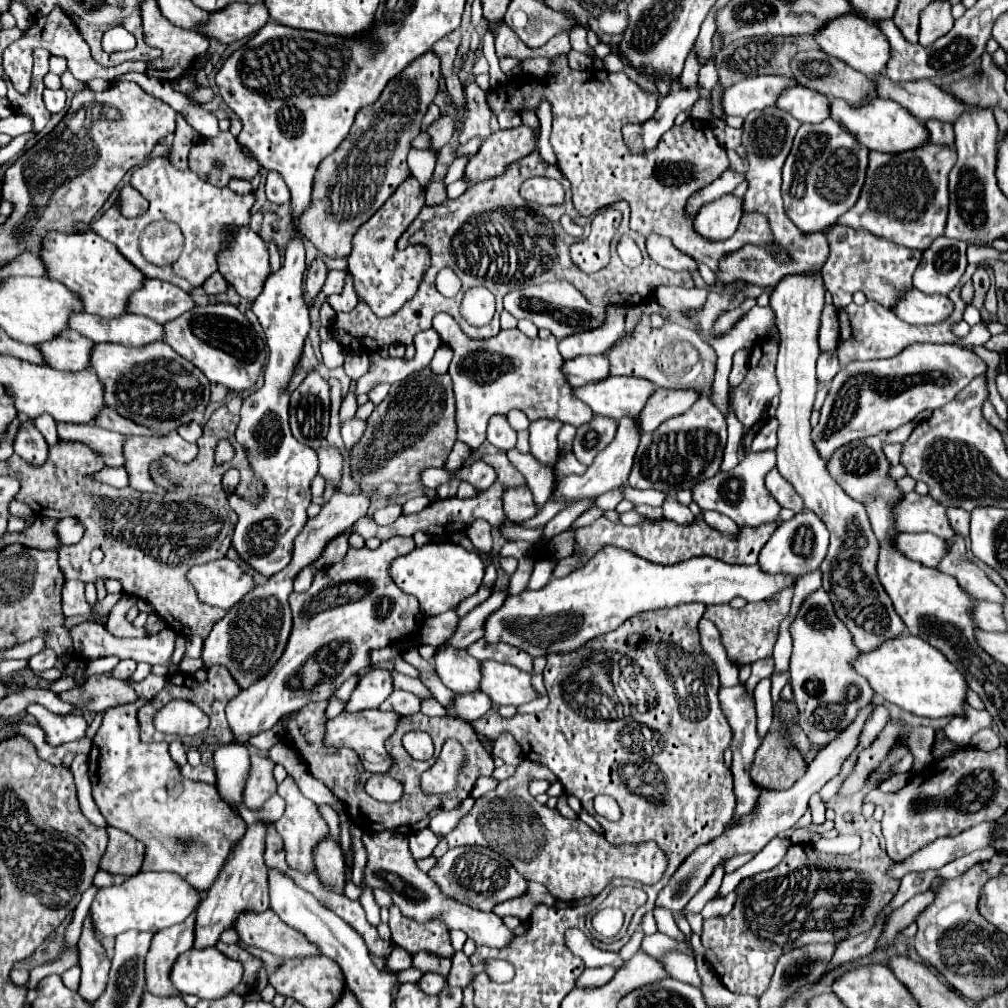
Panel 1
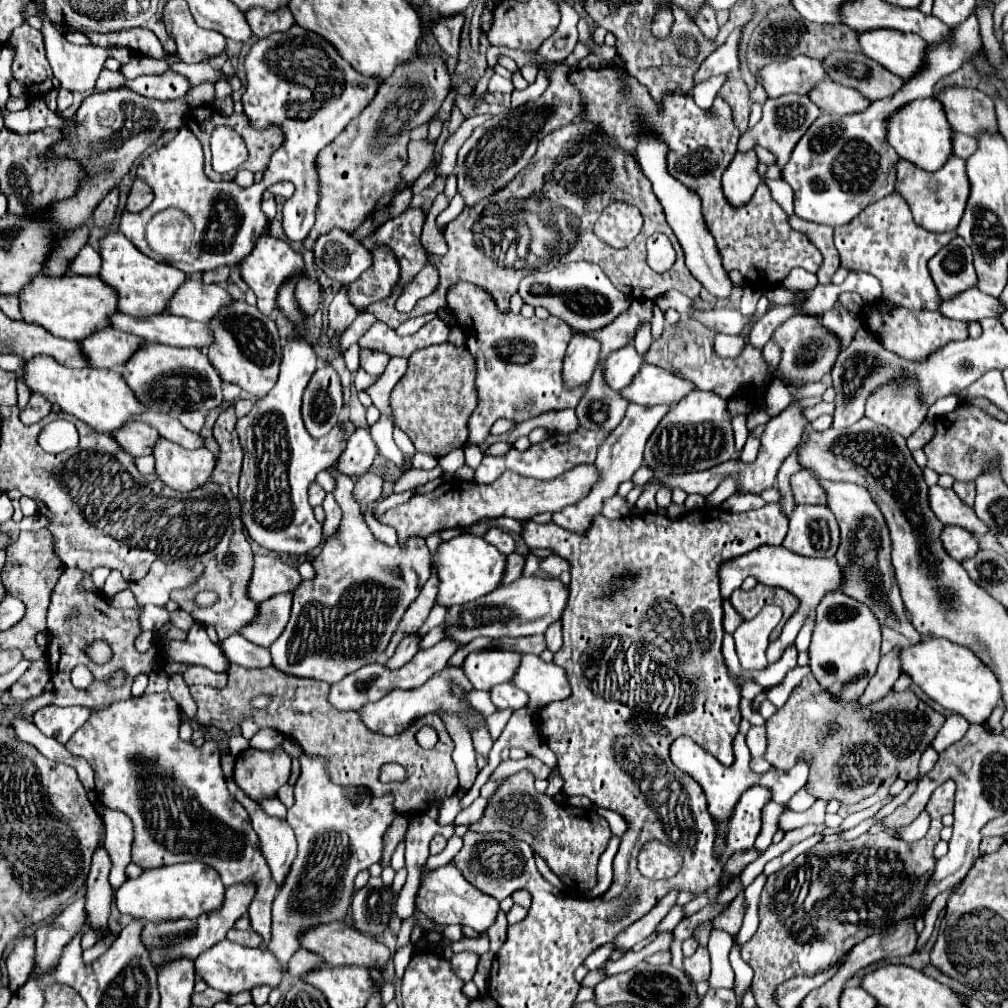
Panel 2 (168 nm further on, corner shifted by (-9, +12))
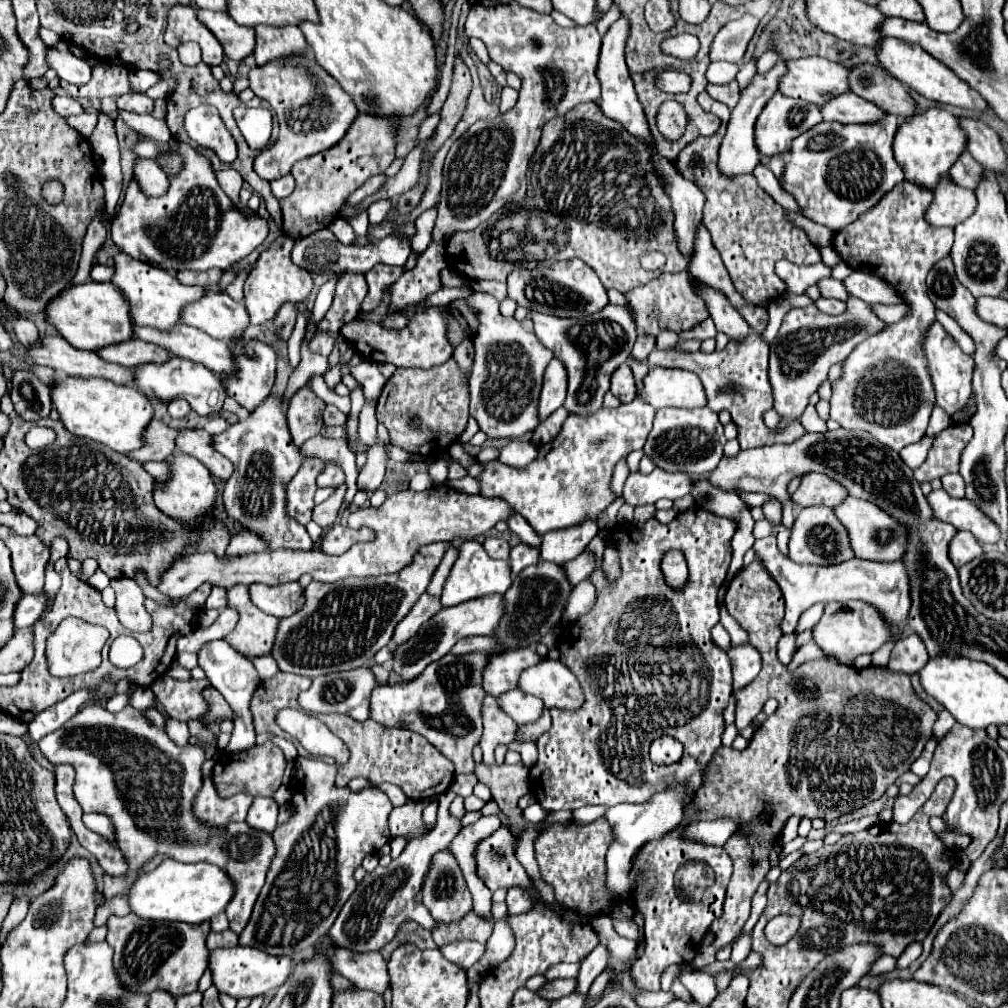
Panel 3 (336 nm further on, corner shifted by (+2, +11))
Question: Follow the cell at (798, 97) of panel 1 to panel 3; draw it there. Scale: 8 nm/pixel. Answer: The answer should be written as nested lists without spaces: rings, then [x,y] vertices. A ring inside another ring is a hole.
[[[846,91],[844,95],[834,95],[828,103],[820,105],[820,111],[826,121],[840,123],[872,123],[884,115],[882,109],[862,97],[856,97],[852,91]]]

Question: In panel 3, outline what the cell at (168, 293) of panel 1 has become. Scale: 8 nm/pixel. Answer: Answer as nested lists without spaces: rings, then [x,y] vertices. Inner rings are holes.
[[[208,291],[204,299],[188,303],[182,311],[182,323],[192,325],[214,339],[232,341],[248,327],[248,313],[224,291]]]

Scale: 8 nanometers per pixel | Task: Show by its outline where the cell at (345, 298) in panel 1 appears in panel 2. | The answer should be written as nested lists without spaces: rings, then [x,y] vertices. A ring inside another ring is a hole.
[[[345,286],[335,294],[331,306],[329,306],[329,330],[327,330],[327,338],[339,338],[341,332],[355,320],[357,310],[351,308],[351,304],[347,302],[347,290]]]

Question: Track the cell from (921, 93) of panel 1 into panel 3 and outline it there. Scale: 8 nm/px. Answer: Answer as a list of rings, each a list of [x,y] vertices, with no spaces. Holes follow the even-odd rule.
[[[958,117],[960,129],[966,135],[966,149],[970,155],[988,171],[1004,173],[1006,169],[1006,155],[1000,143],[998,133],[988,127],[982,119]]]

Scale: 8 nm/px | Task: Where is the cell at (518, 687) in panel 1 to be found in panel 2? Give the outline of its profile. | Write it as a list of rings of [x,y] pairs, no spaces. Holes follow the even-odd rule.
[[[535,654],[523,656],[513,684],[529,694],[531,712],[537,712],[555,700],[565,700],[571,696],[571,684],[565,670],[555,662],[543,662]]]

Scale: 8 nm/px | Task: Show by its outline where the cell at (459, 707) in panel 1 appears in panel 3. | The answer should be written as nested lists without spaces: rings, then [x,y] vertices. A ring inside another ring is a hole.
[[[512,689],[504,695],[498,695],[498,707],[506,711],[518,725],[526,725],[540,717],[544,703],[538,697],[522,693],[520,689]]]

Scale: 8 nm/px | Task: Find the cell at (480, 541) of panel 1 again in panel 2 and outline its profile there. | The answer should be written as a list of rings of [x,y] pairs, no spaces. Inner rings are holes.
[[[491,528],[485,534],[485,540],[489,544],[493,544],[501,554],[513,554],[515,552],[515,542],[513,542],[511,534],[505,532],[505,530],[501,530],[501,528]]]

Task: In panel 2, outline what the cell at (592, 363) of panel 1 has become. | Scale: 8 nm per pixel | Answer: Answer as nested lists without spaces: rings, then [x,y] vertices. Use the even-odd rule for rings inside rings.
[[[625,346],[623,350],[617,350],[615,354],[611,354],[611,358],[607,358],[607,384],[613,390],[621,392],[633,382],[641,366],[643,366],[643,358],[637,354],[633,346]]]

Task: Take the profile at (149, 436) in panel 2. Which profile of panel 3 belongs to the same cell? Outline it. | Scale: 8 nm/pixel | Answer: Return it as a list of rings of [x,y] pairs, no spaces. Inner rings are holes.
[[[152,419],[144,429],[144,443],[136,451],[130,451],[128,457],[136,459],[138,463],[144,461],[164,461],[174,451],[174,437],[176,429],[164,425],[158,419]]]

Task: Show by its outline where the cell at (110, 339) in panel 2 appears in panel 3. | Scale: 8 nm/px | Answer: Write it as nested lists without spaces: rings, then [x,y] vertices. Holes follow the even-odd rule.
[[[130,339],[128,343],[114,343],[112,347],[102,347],[98,351],[98,355],[104,361],[118,363],[118,365],[124,365],[130,369],[138,367],[142,363],[162,363],[170,357],[166,349],[146,343],[142,339]]]

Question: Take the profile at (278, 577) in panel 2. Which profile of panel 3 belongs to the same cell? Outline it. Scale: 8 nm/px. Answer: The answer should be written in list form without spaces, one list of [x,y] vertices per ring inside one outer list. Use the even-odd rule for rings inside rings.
[[[252,583],[250,597],[252,603],[262,609],[264,613],[270,613],[278,619],[290,617],[294,611],[298,611],[304,605],[304,593],[302,587],[294,583],[280,583],[280,585],[264,585],[264,583]]]

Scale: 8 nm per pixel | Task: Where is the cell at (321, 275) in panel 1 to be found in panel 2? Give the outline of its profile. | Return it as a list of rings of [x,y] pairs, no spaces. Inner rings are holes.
[[[305,278],[305,280],[299,280],[295,284],[295,302],[297,306],[301,308],[301,312],[307,316],[307,318],[313,318],[313,314],[317,312],[319,308],[319,302],[321,302],[321,294],[319,294],[319,284]]]

